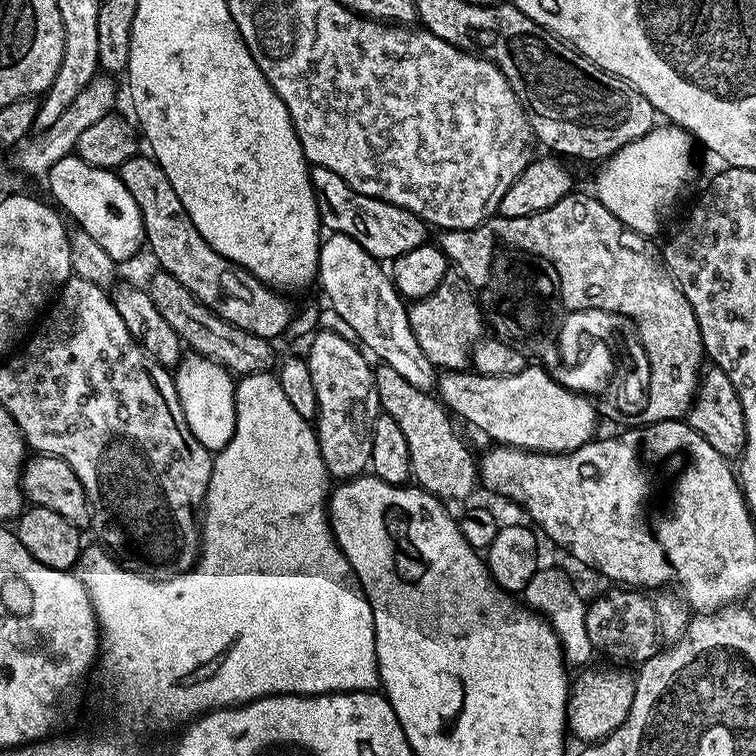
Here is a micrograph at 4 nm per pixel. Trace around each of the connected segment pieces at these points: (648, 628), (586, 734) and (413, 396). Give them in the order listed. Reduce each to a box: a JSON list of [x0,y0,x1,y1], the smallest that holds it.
[[586,586,658,666],[567,664,636,743],[375,366,478,501]]

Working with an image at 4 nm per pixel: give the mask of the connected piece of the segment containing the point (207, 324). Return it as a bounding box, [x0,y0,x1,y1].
[146,270,278,377]

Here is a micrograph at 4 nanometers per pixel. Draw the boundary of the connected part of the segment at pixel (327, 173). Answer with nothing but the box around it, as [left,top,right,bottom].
[311,166,429,262]

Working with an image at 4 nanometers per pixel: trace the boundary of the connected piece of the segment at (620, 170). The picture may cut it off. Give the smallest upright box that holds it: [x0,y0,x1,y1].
[594,126,693,238]

